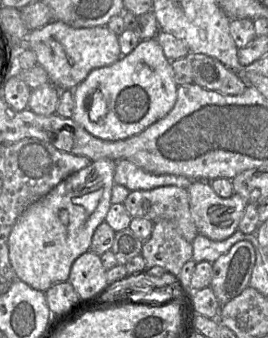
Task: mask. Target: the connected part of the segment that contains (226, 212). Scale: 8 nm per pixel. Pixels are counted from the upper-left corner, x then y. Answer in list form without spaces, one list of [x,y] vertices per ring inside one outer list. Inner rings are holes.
[[[195,180],[187,189],[192,218],[201,234],[214,241],[230,237],[239,226],[247,206],[237,193],[222,198],[212,188],[210,181]]]

